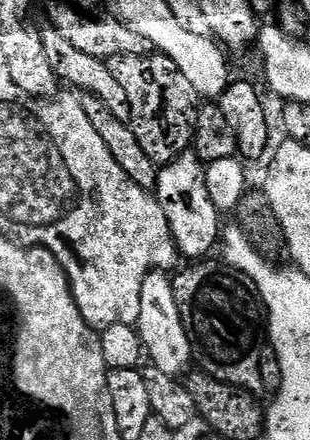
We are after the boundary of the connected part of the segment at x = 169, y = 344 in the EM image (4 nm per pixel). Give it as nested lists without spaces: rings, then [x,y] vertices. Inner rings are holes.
[[[151,271],[143,281],[139,293],[139,317],[135,328],[141,338],[144,354],[149,357],[152,366],[163,369],[163,373],[174,377],[181,377],[190,370],[194,362],[191,341],[181,324],[179,307],[175,305],[173,280],[164,271]],[[190,363],[190,364],[189,364]]]

